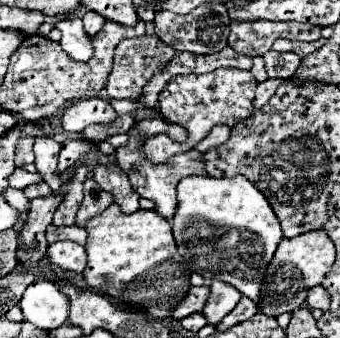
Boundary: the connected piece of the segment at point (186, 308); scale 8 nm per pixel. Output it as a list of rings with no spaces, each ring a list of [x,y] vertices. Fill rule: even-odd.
[[[202,285],[202,287],[190,287],[190,289],[186,291],[186,297],[184,297],[182,303],[170,313],[170,317],[172,317],[172,319],[184,319],[184,317],[188,317],[188,315],[192,315],[192,313],[200,313],[202,307],[204,307],[204,303],[206,303],[206,299],[208,299],[208,295],[210,295],[210,291],[208,291],[206,285]]]

